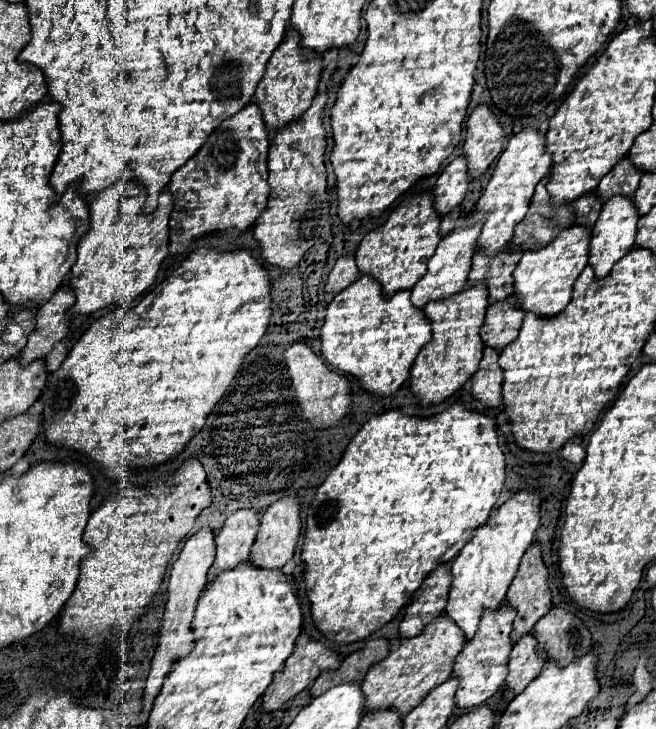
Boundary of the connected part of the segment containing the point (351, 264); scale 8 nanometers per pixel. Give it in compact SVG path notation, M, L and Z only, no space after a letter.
M347 255L347 257L341 257L333 271L329 273L329 279L325 283L325 293L331 293L331 295L337 295L341 293L343 289L347 289L355 279L359 279L359 269L355 265L355 257L353 255Z

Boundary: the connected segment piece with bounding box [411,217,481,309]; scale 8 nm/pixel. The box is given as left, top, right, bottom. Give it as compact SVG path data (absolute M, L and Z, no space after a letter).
M465 217L453 233L449 233L445 239L441 239L435 255L427 263L425 277L421 277L415 283L415 287L411 289L411 303L417 309L423 309L431 301L449 299L449 297L461 293L467 287L467 275L471 271L471 257L475 253L475 241L479 237L479 229L481 229L479 223L469 225L469 217Z

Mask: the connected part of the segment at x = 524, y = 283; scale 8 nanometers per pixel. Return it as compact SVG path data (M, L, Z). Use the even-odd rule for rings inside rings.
M575 225L569 229L563 229L559 233L559 237L553 239L549 245L537 249L537 251L523 253L517 269L513 271L517 307L523 311L529 311L529 313L535 313L537 317L559 315L571 301L571 291L573 291L575 279L587 267L589 239L591 239L589 229Z

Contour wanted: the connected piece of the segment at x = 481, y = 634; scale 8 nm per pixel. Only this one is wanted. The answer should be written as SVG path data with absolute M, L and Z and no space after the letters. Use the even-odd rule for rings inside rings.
M503 603L497 611L485 611L479 621L477 633L471 637L471 641L465 643L463 651L457 655L451 675L459 679L459 685L455 691L455 707L459 711L481 705L495 691L503 687L507 677L507 657L513 649L513 643L509 639L513 631L513 619L515 619L515 611L507 607L507 603Z

